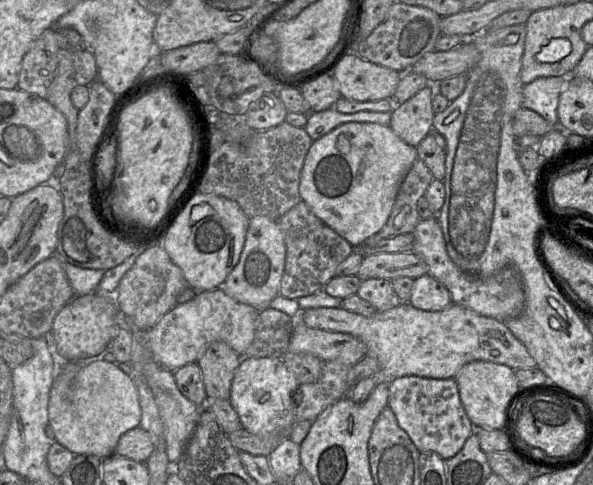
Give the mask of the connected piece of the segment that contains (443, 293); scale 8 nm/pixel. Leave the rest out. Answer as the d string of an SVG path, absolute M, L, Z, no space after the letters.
M429 274L414 280L409 301L413 307L424 311L441 311L452 304L449 290Z

